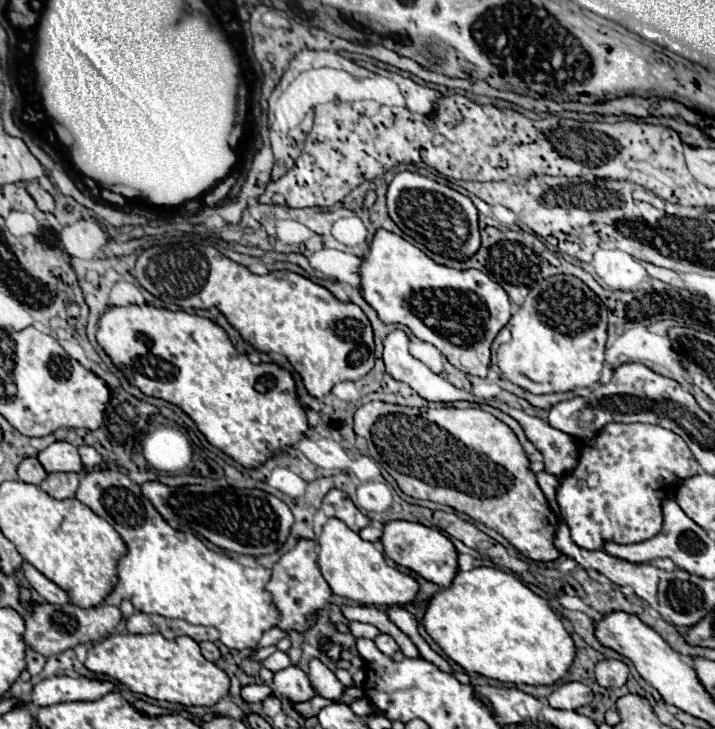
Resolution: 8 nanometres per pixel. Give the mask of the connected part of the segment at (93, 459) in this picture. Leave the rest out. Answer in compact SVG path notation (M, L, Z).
M79 446L79 454L81 454L81 460L87 468L101 464L101 454L91 446Z

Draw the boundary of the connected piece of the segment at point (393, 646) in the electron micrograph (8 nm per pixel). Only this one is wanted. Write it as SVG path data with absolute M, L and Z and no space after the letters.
M379 634L377 638L375 638L375 646L383 652L383 654L387 654L387 656L393 656L399 648L397 648L397 642L391 638L391 636L385 636L385 634Z

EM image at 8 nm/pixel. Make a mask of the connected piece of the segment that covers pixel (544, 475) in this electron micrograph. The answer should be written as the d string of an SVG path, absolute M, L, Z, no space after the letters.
M545 470L537 472L537 484L539 484L539 488L557 488L559 482L561 482L559 476L553 476L553 474L545 472Z

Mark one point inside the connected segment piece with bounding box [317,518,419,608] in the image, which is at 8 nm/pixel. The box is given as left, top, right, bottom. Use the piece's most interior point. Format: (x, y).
(355, 569)

